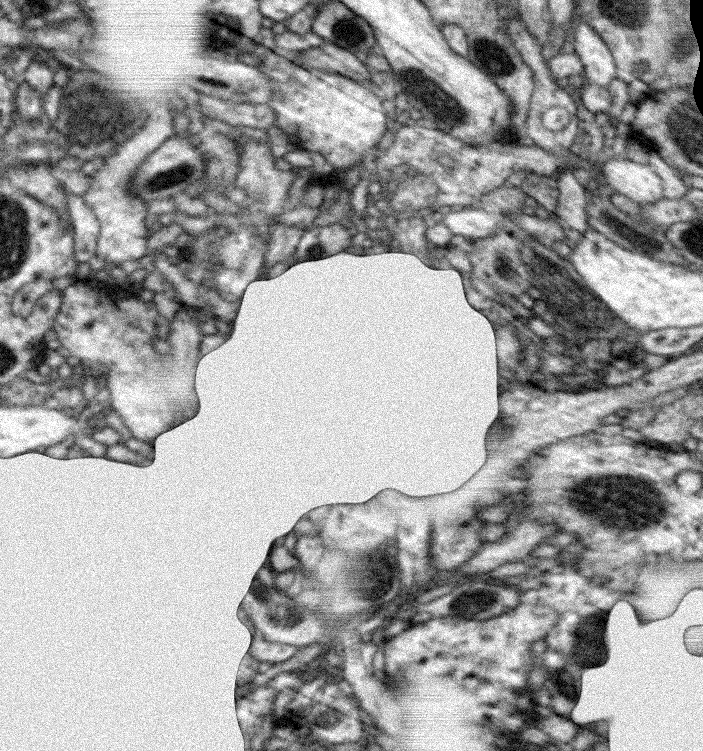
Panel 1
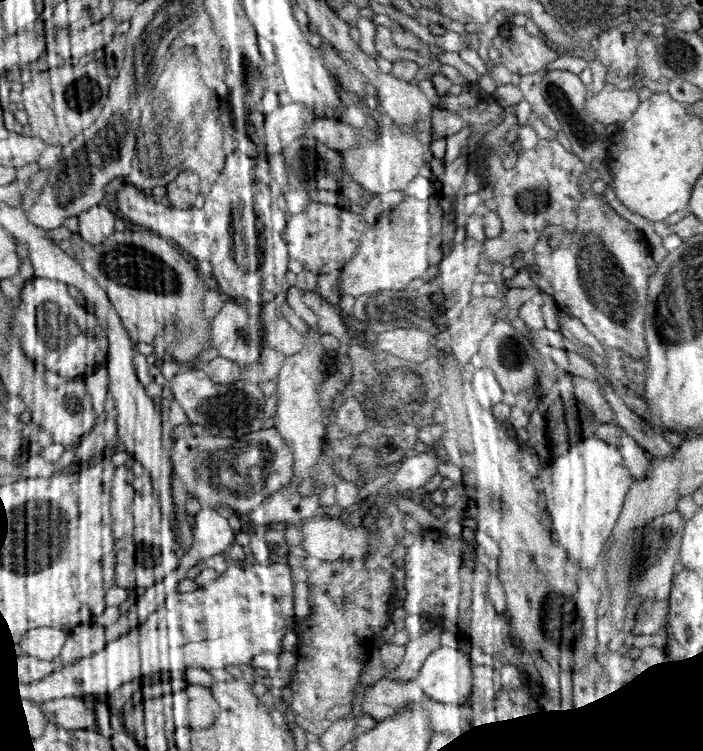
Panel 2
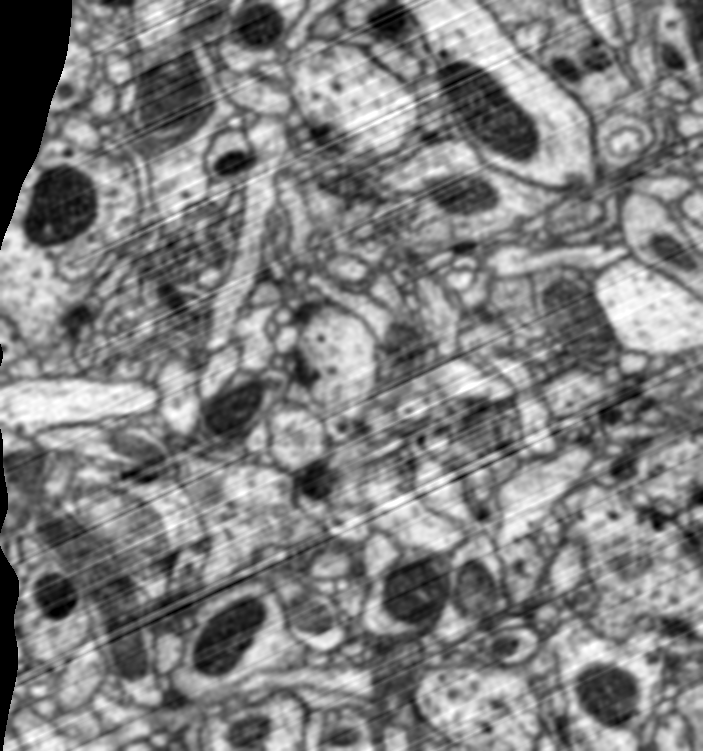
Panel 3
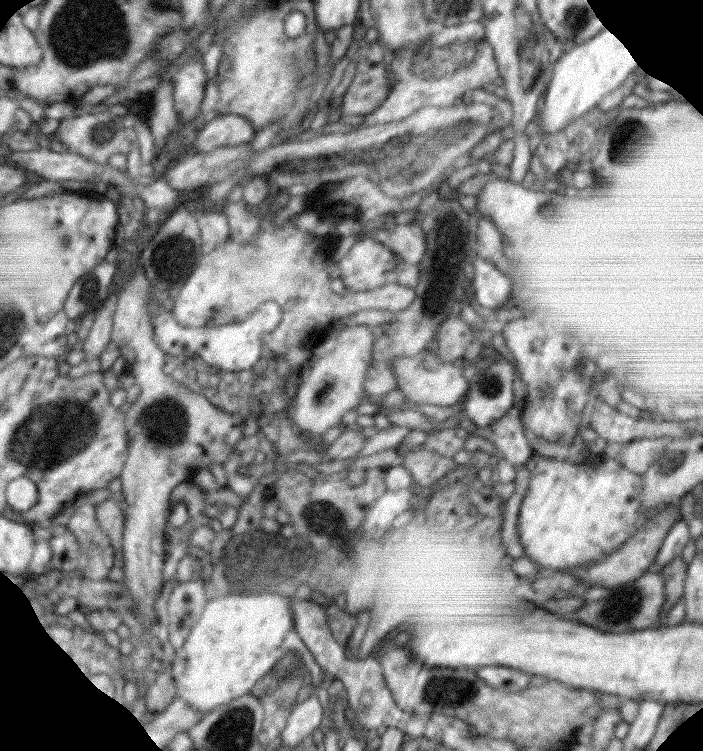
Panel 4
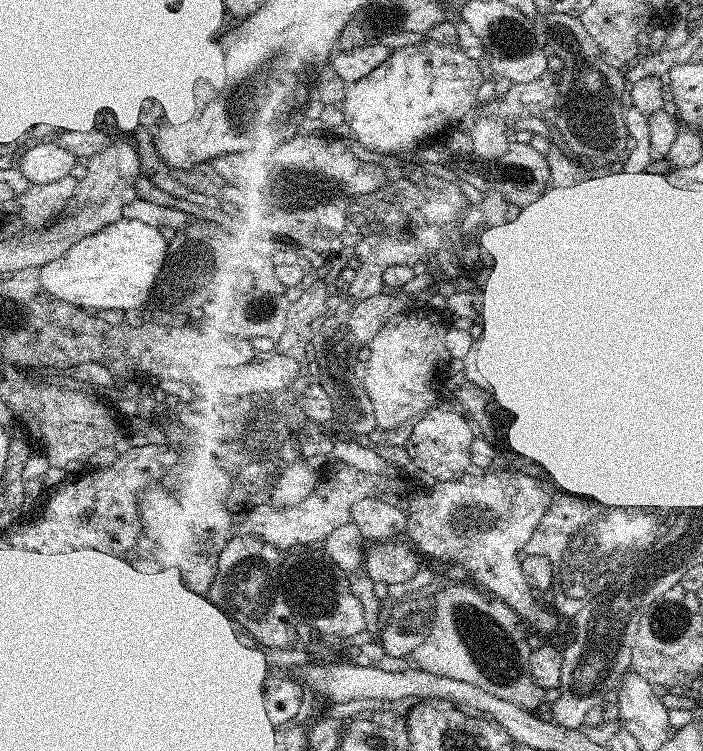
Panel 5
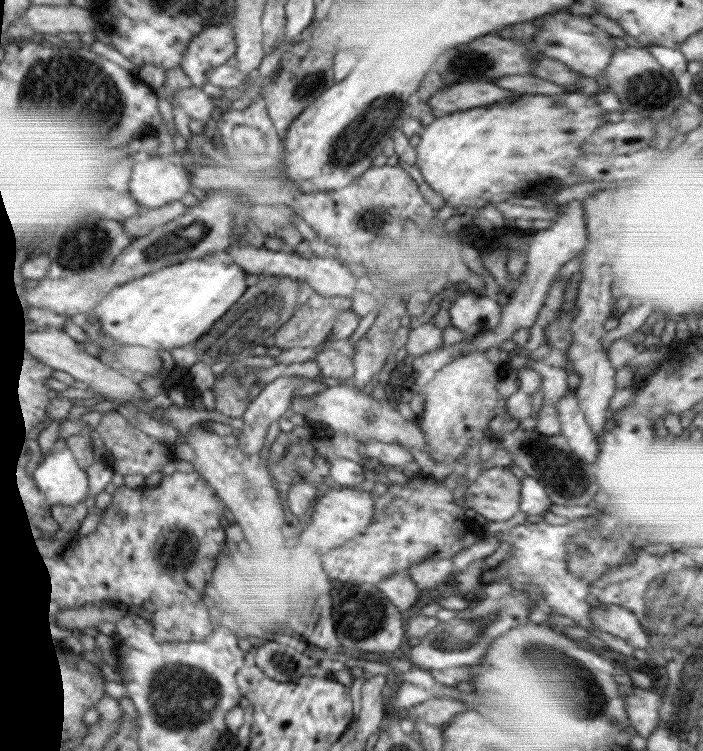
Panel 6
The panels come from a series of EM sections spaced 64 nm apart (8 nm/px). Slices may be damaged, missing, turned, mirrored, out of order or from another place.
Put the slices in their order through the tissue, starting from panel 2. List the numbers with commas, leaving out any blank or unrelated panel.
2, 5, 3, 6, 1, 4

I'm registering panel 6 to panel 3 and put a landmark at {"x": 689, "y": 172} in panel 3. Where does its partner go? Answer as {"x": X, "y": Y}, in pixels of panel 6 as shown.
{"x": 180, "y": 151}

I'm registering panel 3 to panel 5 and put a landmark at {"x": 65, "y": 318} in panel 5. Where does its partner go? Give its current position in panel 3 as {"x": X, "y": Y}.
{"x": 684, "y": 364}

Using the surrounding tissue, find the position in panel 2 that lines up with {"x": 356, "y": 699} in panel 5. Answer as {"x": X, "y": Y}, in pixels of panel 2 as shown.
{"x": 118, "y": 410}

